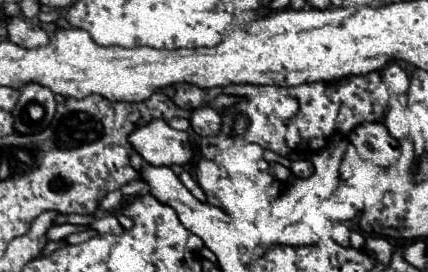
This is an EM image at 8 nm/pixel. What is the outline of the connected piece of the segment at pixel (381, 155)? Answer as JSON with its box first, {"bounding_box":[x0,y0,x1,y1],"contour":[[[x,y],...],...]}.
{"bounding_box":[350,122,400,168],"contour":[[[364,122],[356,126],[350,132],[350,142],[364,162],[374,162],[382,168],[392,168],[400,158],[400,142],[382,122]]]}

